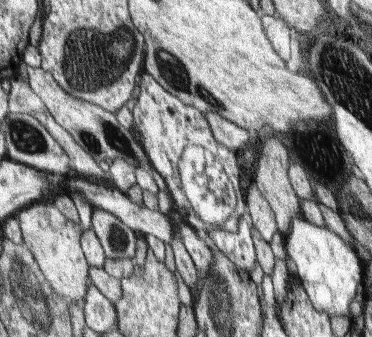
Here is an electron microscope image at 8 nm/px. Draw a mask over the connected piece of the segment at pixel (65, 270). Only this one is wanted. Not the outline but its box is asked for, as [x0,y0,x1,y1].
[16,203,90,304]

